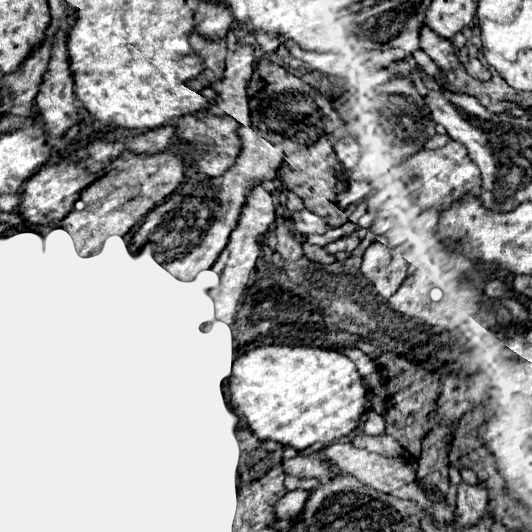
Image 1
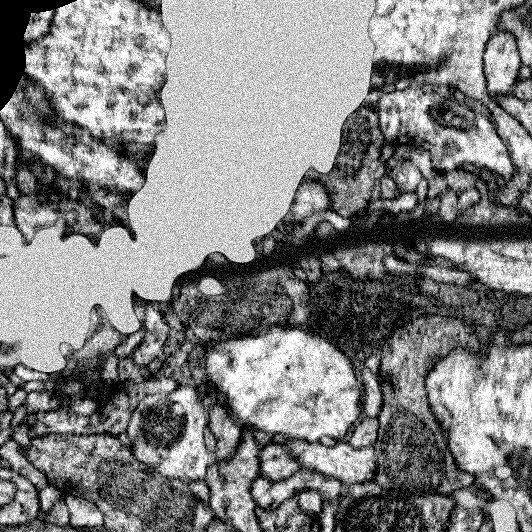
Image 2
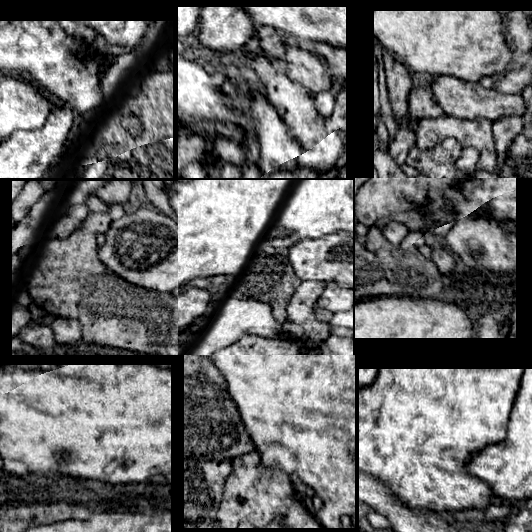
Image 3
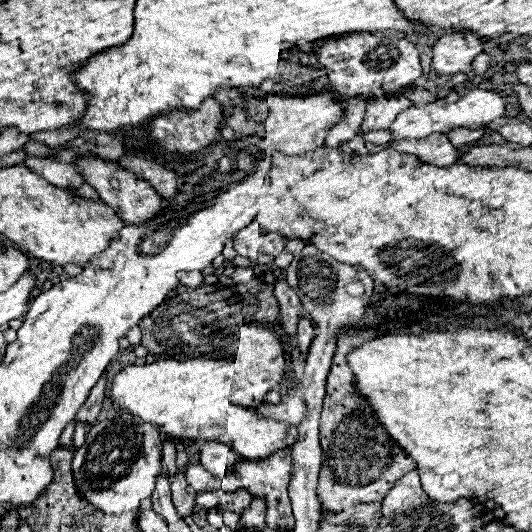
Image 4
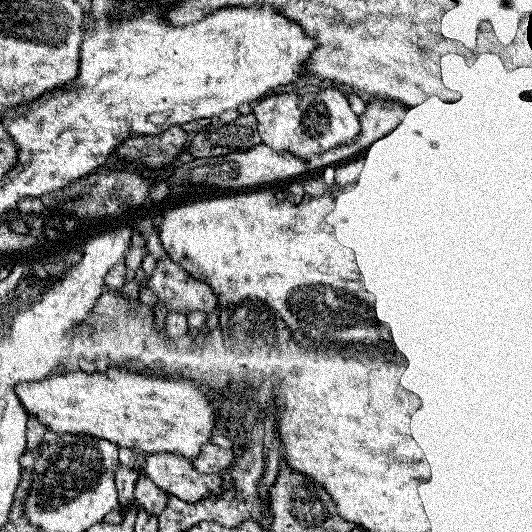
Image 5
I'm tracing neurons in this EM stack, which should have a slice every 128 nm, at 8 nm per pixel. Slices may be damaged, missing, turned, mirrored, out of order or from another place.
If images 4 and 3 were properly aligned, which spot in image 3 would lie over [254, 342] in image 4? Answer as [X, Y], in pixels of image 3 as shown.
[458, 16]

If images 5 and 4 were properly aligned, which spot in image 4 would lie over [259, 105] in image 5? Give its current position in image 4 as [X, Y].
[316, 38]

